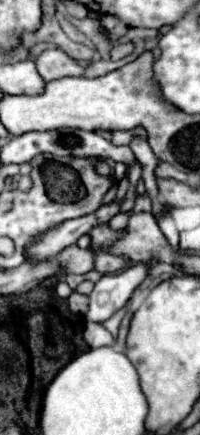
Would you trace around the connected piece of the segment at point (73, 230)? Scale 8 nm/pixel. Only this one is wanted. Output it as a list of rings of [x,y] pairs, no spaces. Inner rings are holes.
[[[110,202],[100,206],[96,212],[62,222],[60,226],[48,230],[44,236],[38,238],[32,246],[28,246],[28,260],[38,262],[40,258],[52,258],[56,250],[64,250],[64,246],[74,244],[82,234],[88,234],[94,226],[108,222],[114,214],[118,214],[120,202]]]

